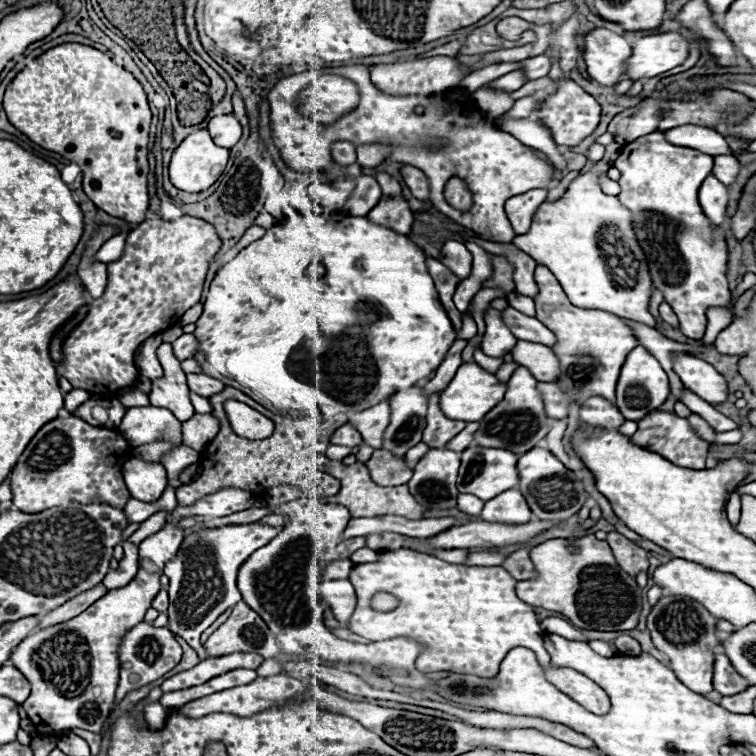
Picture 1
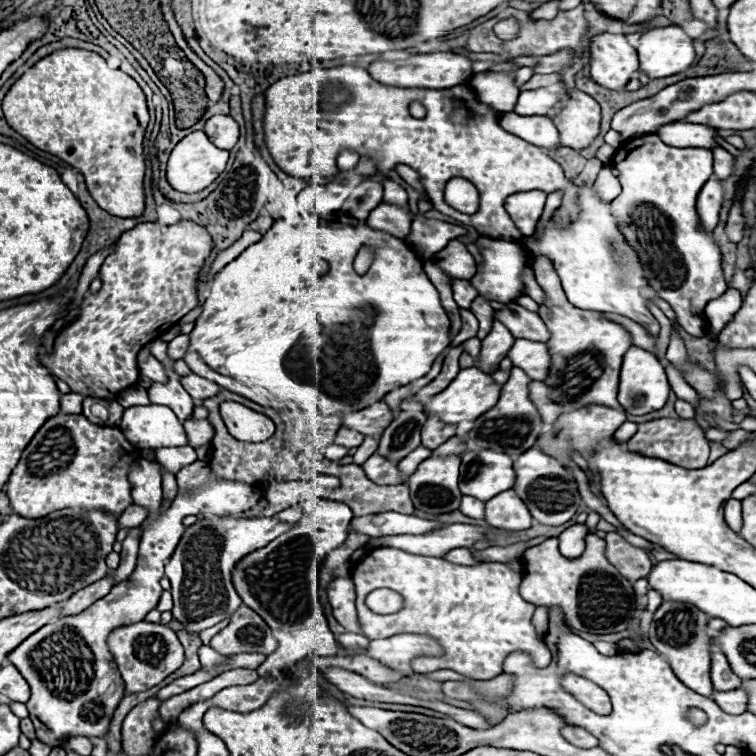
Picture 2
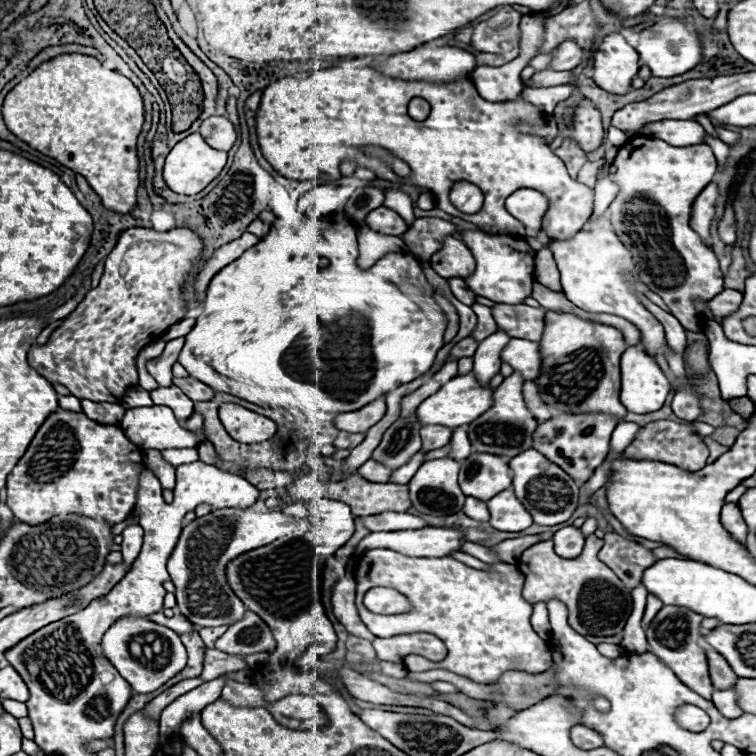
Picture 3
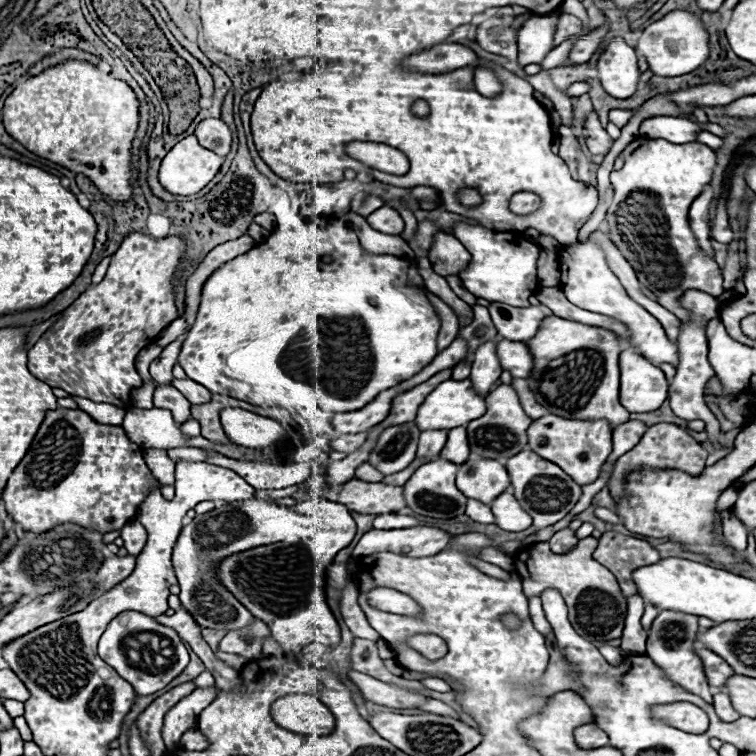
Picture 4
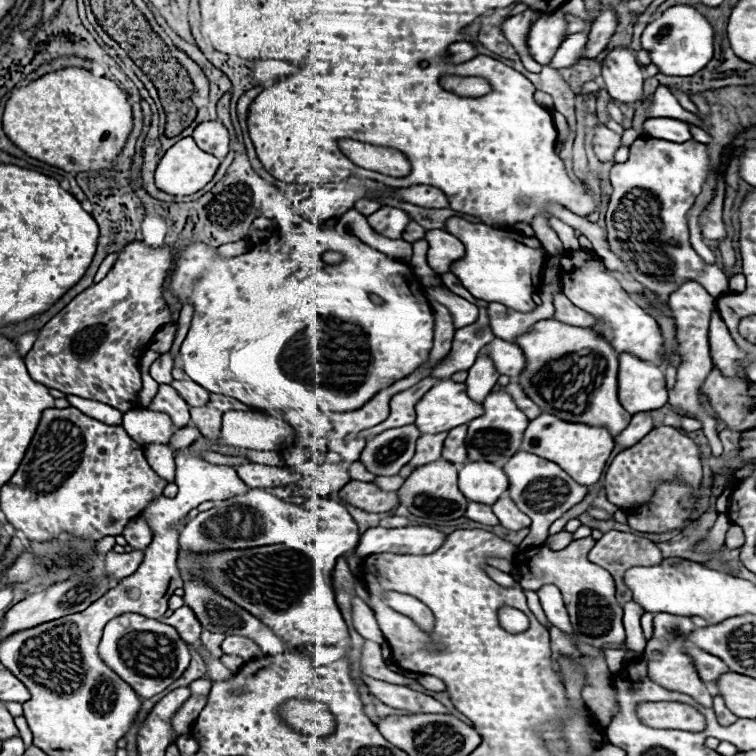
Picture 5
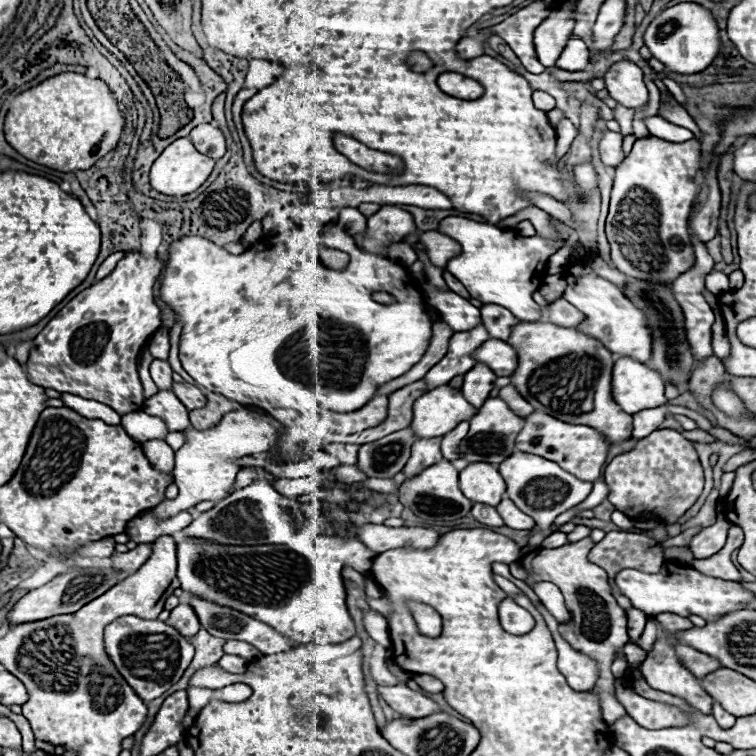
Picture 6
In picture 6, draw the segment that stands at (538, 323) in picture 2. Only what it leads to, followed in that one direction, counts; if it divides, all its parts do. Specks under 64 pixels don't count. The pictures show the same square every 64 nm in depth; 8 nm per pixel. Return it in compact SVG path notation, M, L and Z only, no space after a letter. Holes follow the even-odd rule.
M554 274L554 276L546 276L546 278L544 278L544 284L542 284L540 292L544 294L544 298L546 298L548 304L550 304L550 302L554 302L556 298L560 298L560 296L564 294L566 286L568 286L566 280L564 280L560 274ZM484 304L480 310L482 310L484 328L488 330L490 338L506 340L510 336L512 326L518 322L509 310L504 310L504 307L495 304Z

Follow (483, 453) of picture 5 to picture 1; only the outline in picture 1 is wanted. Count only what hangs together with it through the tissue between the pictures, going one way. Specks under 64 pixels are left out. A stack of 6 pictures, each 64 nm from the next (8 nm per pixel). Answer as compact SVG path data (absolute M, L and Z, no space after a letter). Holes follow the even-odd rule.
M518 366L508 380L508 388L504 394L504 400L496 404L482 420L480 428L474 432L474 444L476 446L504 446L506 450L512 450L514 454L524 454L530 448L534 448L546 434L548 434L548 418L544 414L542 398L536 390L536 380L534 376Z

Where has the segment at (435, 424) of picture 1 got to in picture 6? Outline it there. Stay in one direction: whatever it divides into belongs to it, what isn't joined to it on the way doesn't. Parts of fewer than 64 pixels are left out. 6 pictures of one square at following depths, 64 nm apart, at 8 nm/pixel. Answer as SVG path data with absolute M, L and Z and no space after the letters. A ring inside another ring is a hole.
M430 438L430 440L418 440L412 446L412 454L410 460L404 466L404 474L406 480L414 478L416 474L420 474L420 470L436 464L442 460L442 452L440 452L440 440L442 438Z

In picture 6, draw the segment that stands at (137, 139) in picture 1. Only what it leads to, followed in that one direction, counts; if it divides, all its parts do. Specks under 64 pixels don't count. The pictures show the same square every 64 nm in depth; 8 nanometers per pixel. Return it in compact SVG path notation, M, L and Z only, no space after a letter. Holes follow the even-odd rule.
M58 74L18 94L10 104L4 134L6 142L24 158L60 172L88 170L108 154L122 132L124 118L110 88L84 74Z

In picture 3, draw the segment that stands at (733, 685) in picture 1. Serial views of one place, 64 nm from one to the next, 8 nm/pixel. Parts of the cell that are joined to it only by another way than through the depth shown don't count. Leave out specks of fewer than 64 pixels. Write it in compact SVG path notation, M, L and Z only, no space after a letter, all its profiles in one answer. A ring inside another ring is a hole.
M710 646L704 648L706 658L708 658L708 670L710 670L710 680L712 686L716 690L724 690L724 688L732 688L736 684L736 674L732 674L732 668L728 666L728 662L716 654L716 650L712 650Z

